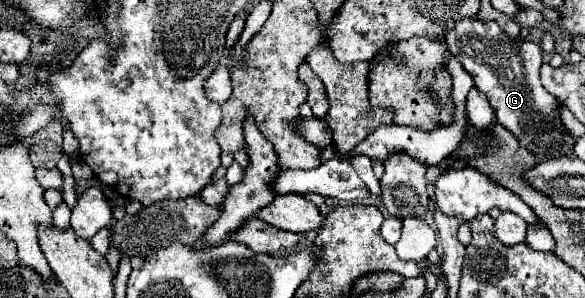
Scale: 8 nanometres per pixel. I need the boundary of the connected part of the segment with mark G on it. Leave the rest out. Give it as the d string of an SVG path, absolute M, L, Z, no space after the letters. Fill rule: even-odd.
M461 19L447 31L445 39L451 55L455 55L473 77L475 87L487 95L497 121L533 155L551 157L551 147L563 139L567 127L561 123L561 101L557 101L539 79L541 49L531 41L511 39L497 23L485 23L481 19Z

